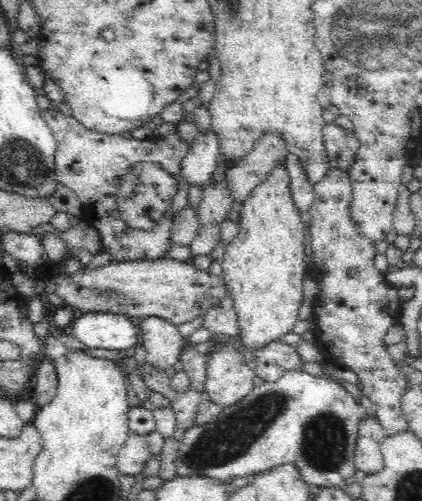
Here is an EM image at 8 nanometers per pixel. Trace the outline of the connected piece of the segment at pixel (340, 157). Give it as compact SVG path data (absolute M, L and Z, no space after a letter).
M334 122L326 123L324 140L330 155L330 167L348 171L359 146L353 132L346 131Z

